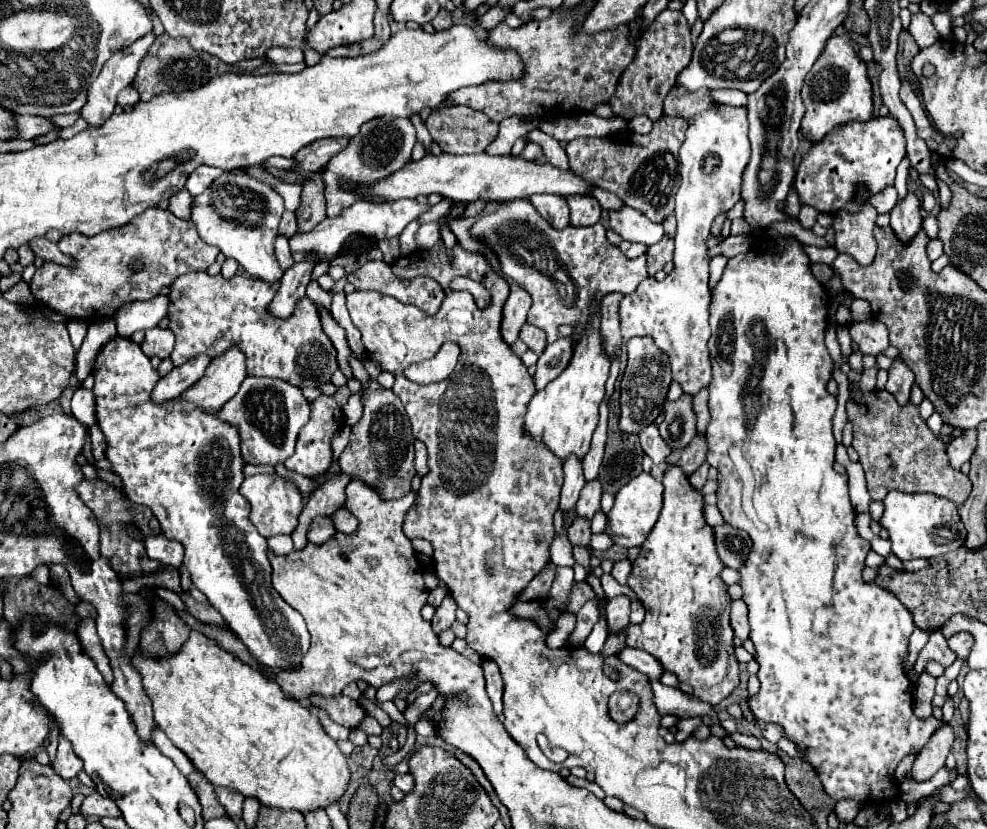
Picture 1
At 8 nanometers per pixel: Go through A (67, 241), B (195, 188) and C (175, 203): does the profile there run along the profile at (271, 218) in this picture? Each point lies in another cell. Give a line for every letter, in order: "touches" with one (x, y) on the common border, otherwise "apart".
A: touches (201, 237)
B: touches (209, 185)
C: touches (189, 207)

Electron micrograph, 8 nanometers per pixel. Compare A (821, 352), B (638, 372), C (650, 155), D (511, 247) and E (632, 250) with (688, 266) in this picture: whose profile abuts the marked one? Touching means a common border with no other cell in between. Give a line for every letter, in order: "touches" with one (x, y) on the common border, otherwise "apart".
A: touches (709, 337)
B: touches (658, 347)
C: touches (678, 166)
D: touches (636, 286)
E: apart

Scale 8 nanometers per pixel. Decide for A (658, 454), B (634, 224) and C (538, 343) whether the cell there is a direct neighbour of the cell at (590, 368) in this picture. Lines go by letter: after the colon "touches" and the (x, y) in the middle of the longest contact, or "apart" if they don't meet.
A: apart
B: apart
C: apart

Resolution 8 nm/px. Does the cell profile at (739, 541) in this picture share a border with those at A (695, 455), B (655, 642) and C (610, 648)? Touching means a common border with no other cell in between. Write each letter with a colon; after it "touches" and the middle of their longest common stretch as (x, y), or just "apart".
A: apart
B: touches (717, 549)
C: apart

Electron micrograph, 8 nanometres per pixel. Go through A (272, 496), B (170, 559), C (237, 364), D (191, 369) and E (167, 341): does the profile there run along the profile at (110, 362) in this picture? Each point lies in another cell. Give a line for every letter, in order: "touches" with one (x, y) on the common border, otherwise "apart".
A: touches (250, 510)
B: touches (176, 541)
C: touches (196, 406)
D: touches (162, 402)
E: touches (144, 352)

